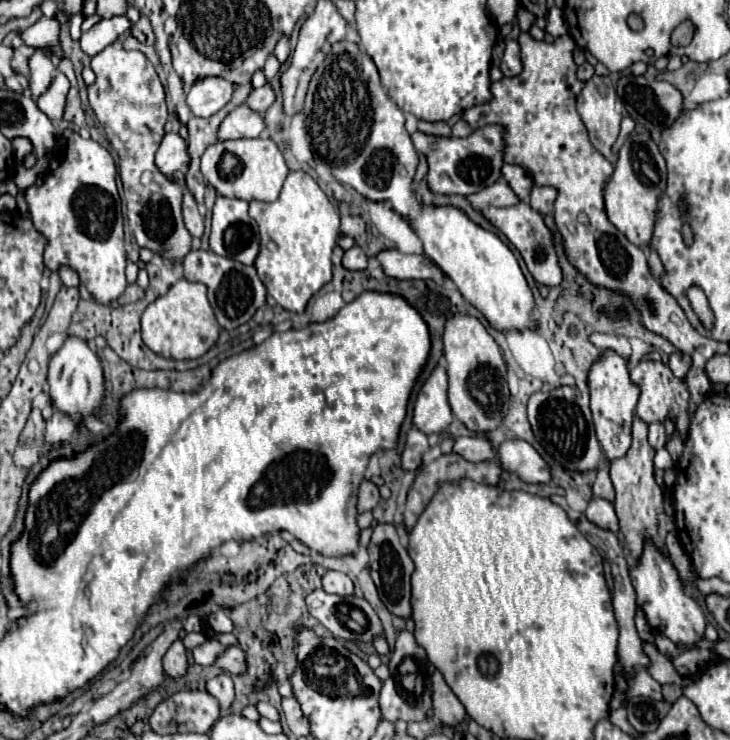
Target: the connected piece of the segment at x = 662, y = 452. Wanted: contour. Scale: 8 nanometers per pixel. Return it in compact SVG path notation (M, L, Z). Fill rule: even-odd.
M663 447L657 450L654 456L654 466L656 469L667 470L674 466L669 452Z

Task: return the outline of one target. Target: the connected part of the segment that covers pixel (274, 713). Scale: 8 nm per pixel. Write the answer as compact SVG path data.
M258 702L258 712L264 716L264 718L268 718L268 720L274 720L274 722L280 722L280 712L272 706L272 704L268 704L268 702Z

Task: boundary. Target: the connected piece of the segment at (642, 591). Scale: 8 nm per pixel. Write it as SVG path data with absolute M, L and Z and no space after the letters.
M648 546L648 550L644 550L640 556L640 562L630 568L630 580L636 590L636 604L644 612L648 626L654 632L668 636L674 644L694 644L704 636L704 614L700 606L690 596L686 596L684 582L664 552L652 550L652 546Z

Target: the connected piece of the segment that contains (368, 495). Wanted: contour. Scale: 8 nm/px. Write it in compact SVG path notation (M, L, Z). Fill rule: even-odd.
M364 480L360 484L360 492L358 492L358 512L374 510L378 502L380 502L378 486L374 482L370 482L370 480Z

